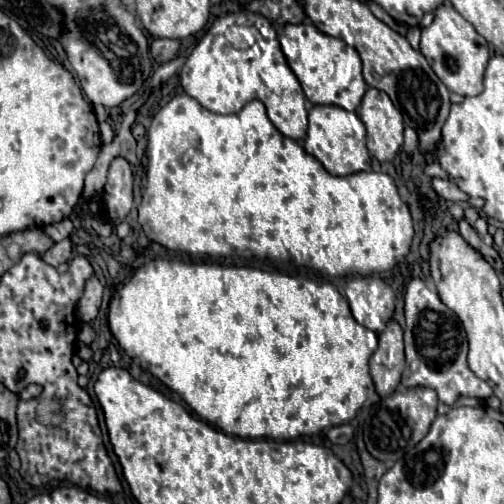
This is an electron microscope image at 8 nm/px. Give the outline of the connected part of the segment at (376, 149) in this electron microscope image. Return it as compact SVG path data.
M368 89L360 109L360 119L366 125L366 147L380 163L392 161L404 143L404 121L388 95L378 89Z

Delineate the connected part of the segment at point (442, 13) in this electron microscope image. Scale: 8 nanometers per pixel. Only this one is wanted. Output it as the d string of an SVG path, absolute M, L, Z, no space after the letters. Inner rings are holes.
M438 5L434 9L432 25L422 29L420 51L448 91L458 95L478 95L484 89L482 79L490 61L488 41L452 5Z

